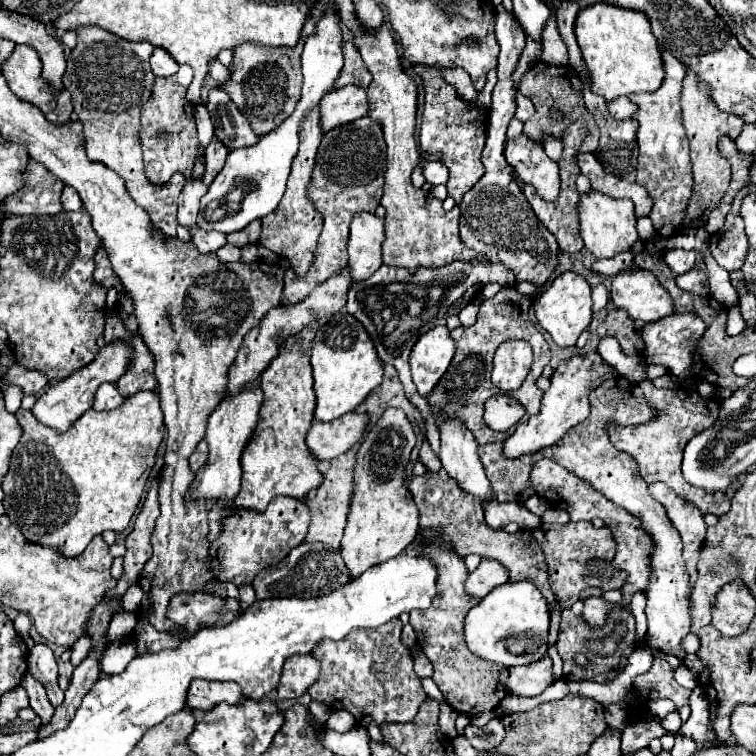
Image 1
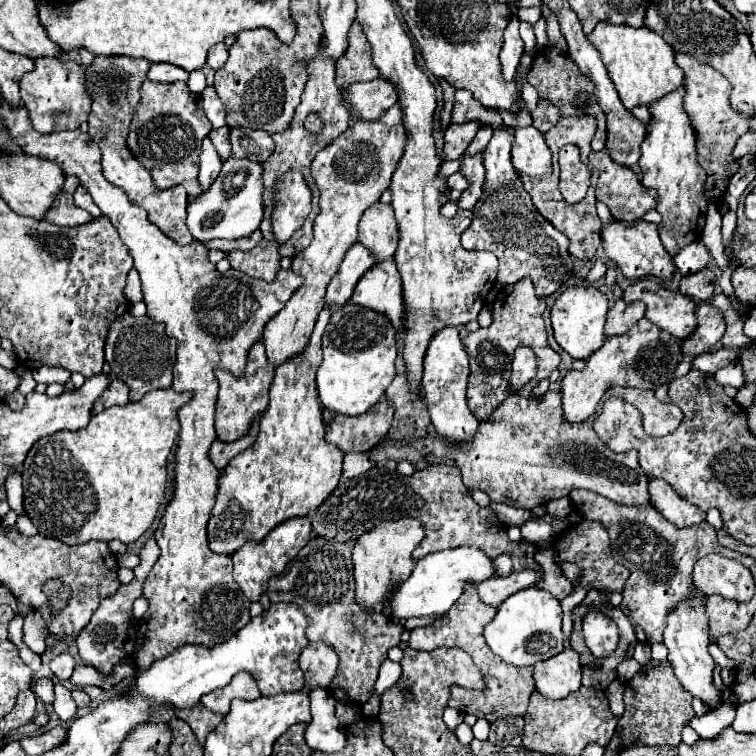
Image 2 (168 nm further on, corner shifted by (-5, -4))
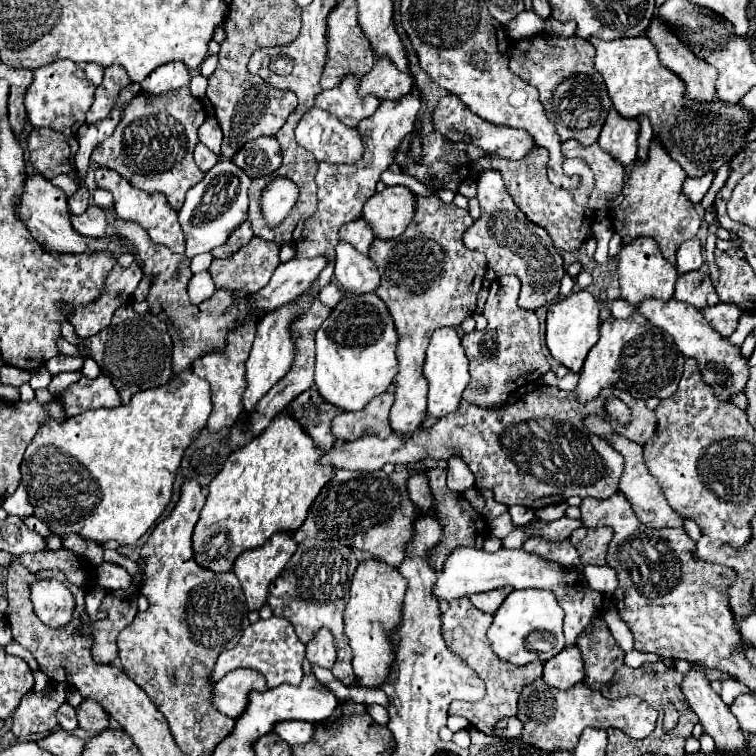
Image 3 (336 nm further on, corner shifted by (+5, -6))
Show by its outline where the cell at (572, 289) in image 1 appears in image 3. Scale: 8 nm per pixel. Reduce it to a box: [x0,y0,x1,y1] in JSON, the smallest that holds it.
[547,291,599,373]

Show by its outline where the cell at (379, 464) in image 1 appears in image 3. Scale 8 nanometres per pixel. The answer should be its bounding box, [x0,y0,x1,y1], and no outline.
[345,561,407,689]

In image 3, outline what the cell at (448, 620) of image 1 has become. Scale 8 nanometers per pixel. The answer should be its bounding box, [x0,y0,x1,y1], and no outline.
[443,597,543,735]

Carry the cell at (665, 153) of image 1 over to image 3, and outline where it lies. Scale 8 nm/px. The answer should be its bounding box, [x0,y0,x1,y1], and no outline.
[611,139,701,265]

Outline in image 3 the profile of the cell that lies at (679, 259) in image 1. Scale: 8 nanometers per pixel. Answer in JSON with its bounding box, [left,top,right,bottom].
[677,237,703,273]

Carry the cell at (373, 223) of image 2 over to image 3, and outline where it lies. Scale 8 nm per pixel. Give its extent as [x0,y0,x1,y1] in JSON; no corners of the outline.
[363,185,415,239]

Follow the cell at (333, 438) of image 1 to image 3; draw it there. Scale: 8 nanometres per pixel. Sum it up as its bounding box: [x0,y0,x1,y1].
[331,393,393,439]

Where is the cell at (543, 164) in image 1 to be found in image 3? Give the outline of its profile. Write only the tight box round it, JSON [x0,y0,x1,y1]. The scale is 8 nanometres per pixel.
[433,95,535,161]

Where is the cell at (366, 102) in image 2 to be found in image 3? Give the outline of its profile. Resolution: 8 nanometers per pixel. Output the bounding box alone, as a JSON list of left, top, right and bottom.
[361,57,413,99]

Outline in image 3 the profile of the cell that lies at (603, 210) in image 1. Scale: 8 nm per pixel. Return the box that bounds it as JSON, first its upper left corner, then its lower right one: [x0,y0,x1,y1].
[619,237,677,307]

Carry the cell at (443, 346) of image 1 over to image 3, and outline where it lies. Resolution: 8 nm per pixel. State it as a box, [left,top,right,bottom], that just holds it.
[423,327,469,417]

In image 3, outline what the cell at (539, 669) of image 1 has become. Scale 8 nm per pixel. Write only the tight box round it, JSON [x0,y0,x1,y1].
[543,647,585,689]

